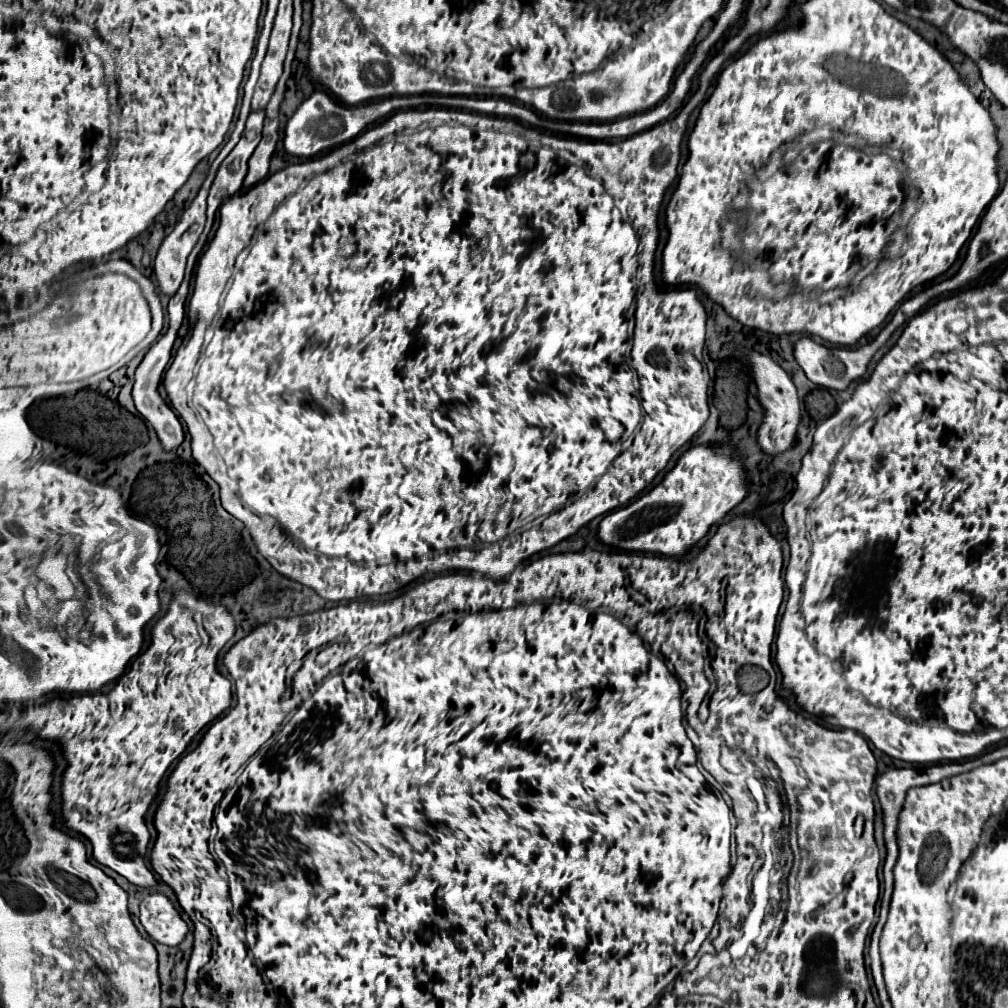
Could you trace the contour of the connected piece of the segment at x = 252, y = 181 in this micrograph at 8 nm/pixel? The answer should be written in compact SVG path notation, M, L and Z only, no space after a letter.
M294 17L294 27L292 27L292 37L290 37L290 49L288 49L288 57L284 63L284 75L266 107L266 121L264 121L264 131L262 131L262 141L258 143L256 151L252 153L250 161L248 161L248 175L244 179L244 189L260 183L262 179L266 179L268 175L268 167L270 167L270 157L276 149L278 143L278 121L280 121L280 103L284 99L284 91L286 91L286 81L290 77L290 63L294 59L294 51L296 51L296 43L298 43L298 33L302 27L302 17Z

